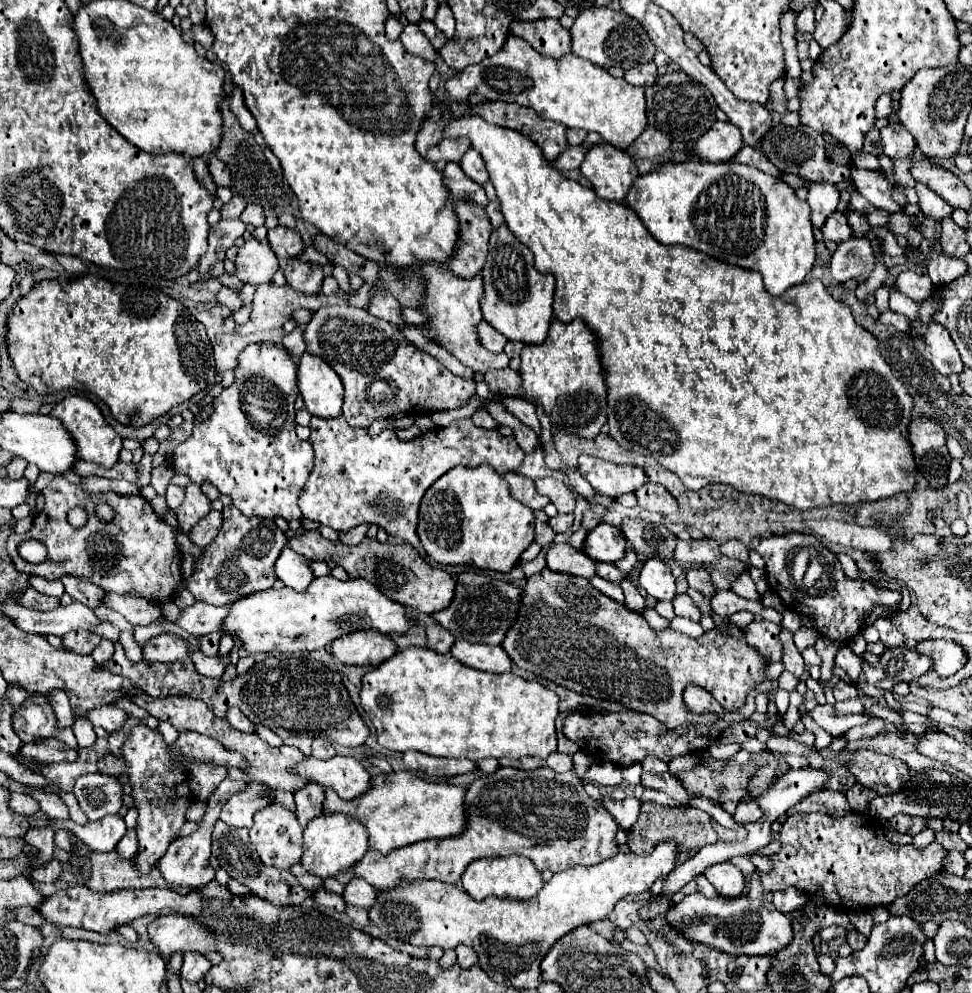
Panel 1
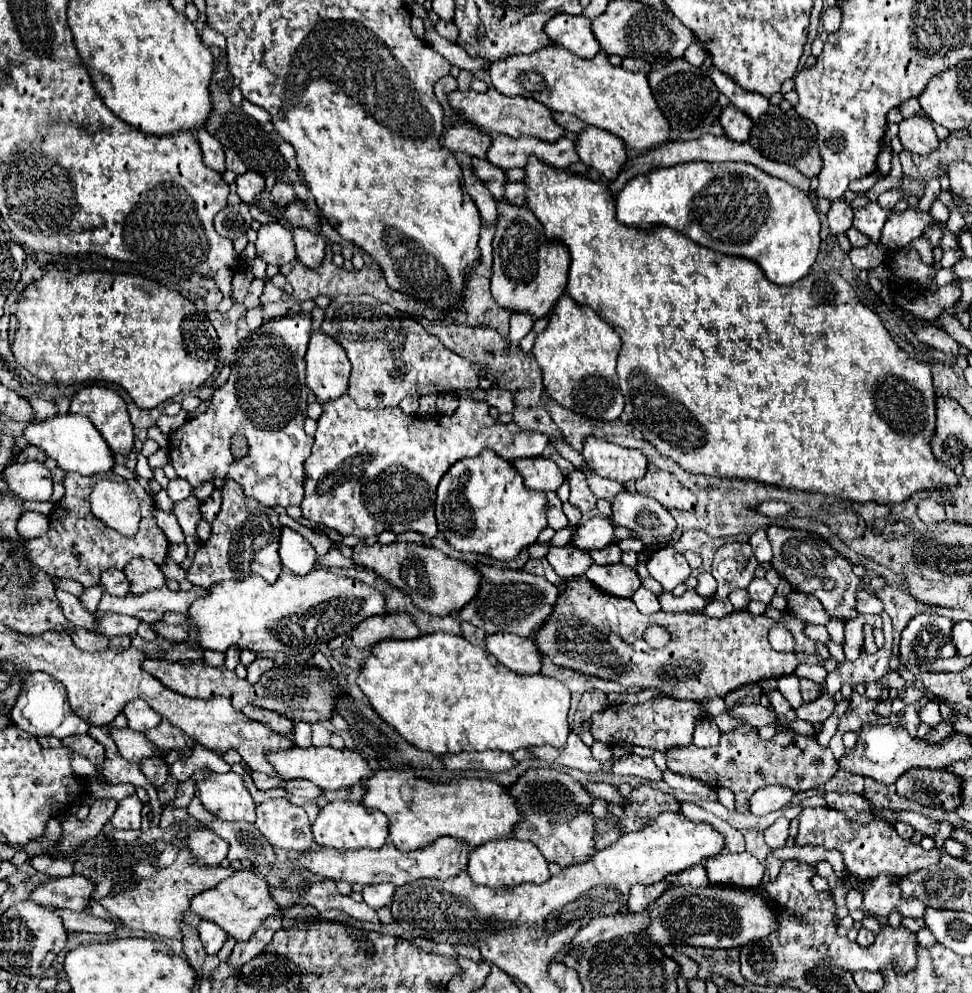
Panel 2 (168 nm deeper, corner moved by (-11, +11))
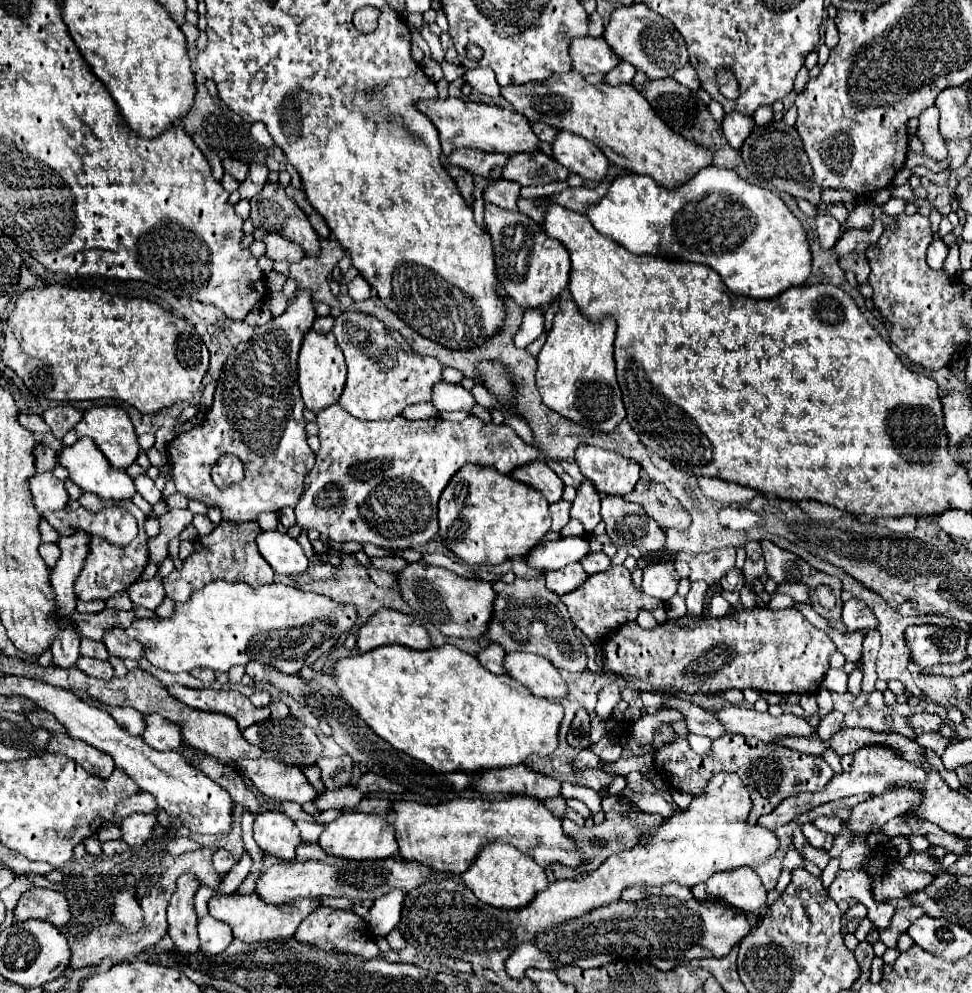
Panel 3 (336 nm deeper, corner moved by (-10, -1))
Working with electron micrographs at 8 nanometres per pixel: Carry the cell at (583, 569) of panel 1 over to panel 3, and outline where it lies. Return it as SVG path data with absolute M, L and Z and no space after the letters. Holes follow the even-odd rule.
M576 562L570 564L562 570L550 570L546 572L546 586L556 592L558 596L564 596L568 592L574 592L576 588L580 588L586 582L588 574L584 572L584 568Z

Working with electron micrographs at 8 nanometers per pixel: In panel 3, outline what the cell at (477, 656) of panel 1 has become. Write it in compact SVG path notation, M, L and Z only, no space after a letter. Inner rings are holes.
M510 652L504 660L506 672L526 686L538 698L562 698L566 694L566 684L558 670L542 656L528 652Z

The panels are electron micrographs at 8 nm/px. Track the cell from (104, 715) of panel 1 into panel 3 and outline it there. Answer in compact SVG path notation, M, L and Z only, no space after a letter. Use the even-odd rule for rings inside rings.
M160 714L144 716L146 720L146 732L142 732L142 738L146 744L150 744L156 750L178 750L182 746L180 730L176 724L170 724Z

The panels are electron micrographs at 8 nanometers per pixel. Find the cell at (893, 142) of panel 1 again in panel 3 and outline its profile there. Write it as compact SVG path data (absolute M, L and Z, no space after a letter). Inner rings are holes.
M936 106L926 108L920 114L920 126L918 126L916 136L920 138L926 156L930 156L936 162L942 162L946 158L946 144L938 132L938 108Z

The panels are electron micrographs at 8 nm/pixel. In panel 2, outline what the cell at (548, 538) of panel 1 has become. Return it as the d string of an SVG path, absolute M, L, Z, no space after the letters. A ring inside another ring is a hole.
M547 492L547 498L549 498L549 512L547 512L547 516L549 516L549 526L551 526L553 530L567 528L567 526L569 526L569 520L567 520L567 516L565 516L563 510L561 510L561 500L559 500L557 492Z

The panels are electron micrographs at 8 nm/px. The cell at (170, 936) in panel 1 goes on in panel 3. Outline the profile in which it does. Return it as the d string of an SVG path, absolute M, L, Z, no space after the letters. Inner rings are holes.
M224 894L224 896L214 896L208 902L208 912L216 920L226 922L232 928L232 936L244 942L266 942L266 940L276 940L276 938L288 938L294 936L298 924L314 910L318 908L318 900L294 900L294 904L284 904L282 908L274 908L266 904L264 900L258 900L258 896L252 894Z

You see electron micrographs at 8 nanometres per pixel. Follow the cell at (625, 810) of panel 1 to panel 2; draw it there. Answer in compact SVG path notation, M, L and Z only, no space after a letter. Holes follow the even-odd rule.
M585 784L585 788L587 788L587 792L591 794L591 798L595 800L595 798L601 798L601 800L607 800L607 802L613 802L613 804L617 804L617 806L625 806L625 798L617 792L617 788L615 786L611 786L611 784Z

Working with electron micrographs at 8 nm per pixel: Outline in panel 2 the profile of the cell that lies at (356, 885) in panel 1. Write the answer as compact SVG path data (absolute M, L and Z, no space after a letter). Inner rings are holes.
M375 884L371 888L363 888L363 898L373 910L379 910L383 906L391 906L393 894L395 894L393 884Z

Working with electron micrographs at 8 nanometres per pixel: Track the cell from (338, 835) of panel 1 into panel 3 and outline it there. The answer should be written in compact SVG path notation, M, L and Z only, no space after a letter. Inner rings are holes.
M344 812L336 820L326 824L318 844L328 856L350 858L350 860L376 860L394 856L398 852L394 828L382 816L362 814L362 812Z

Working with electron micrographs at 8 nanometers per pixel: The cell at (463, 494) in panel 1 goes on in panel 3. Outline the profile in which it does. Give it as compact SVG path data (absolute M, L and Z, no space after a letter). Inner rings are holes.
M466 464L452 476L438 502L438 520L438 536L446 548L470 566L496 566L508 558L526 556L550 530L548 502L540 492L478 464Z

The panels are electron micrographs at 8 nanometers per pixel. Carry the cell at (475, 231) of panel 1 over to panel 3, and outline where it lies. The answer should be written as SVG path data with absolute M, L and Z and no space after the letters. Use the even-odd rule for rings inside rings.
M448 166L448 172L456 180L456 186L458 186L460 194L464 196L466 204L472 206L474 204L474 196L472 196L472 192L474 192L474 176L470 176L470 172L466 172L464 168L458 168L458 166Z

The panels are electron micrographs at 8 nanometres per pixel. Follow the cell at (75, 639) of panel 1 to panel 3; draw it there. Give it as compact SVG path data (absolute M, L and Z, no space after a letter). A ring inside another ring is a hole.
M80 656L78 658L78 664L76 664L82 672L86 672L88 676L94 676L94 678L102 678L102 680L110 680L114 676L114 668L108 660L94 660L94 658L84 658Z

